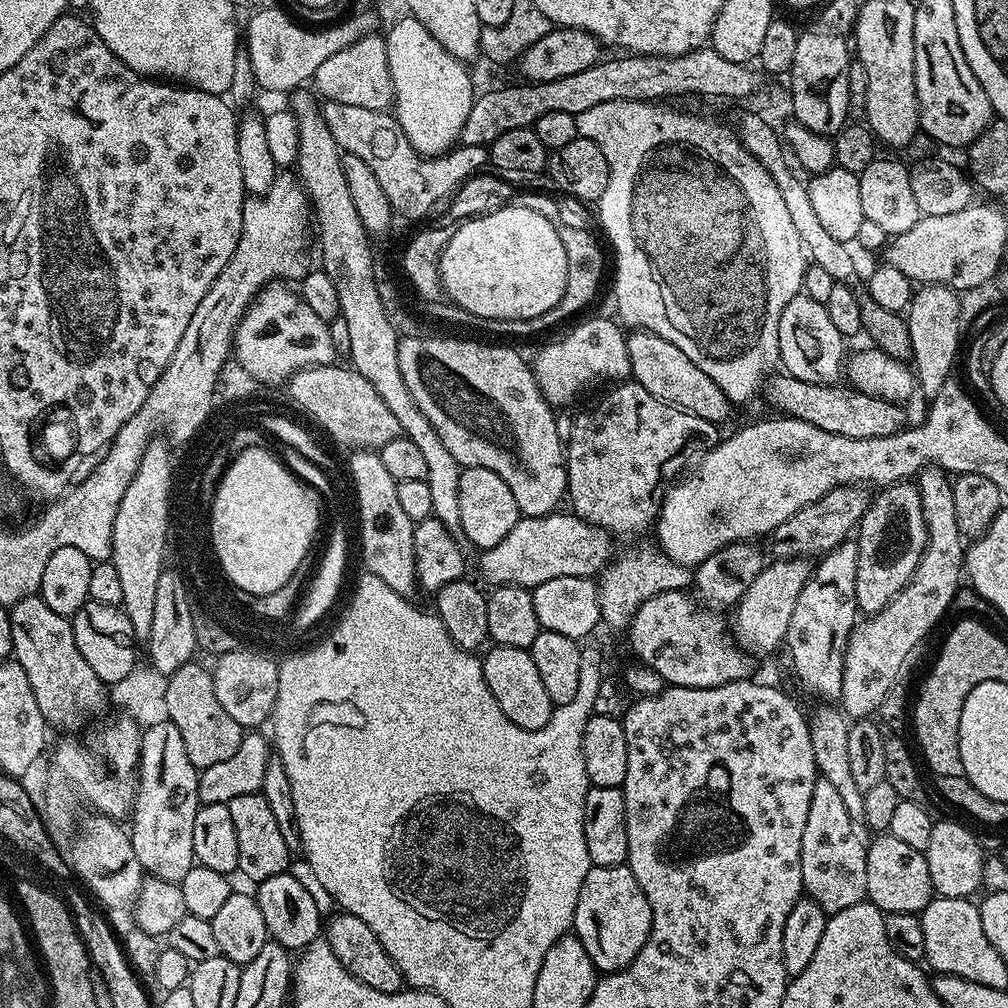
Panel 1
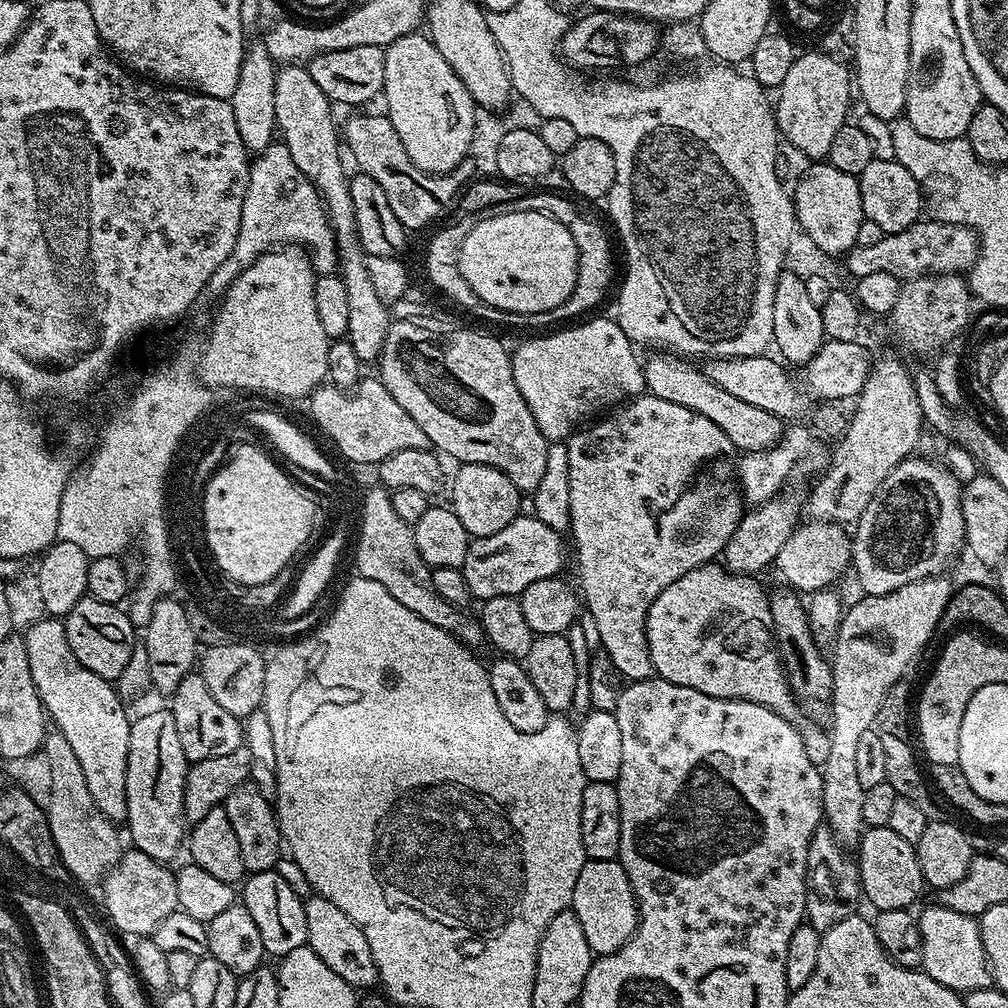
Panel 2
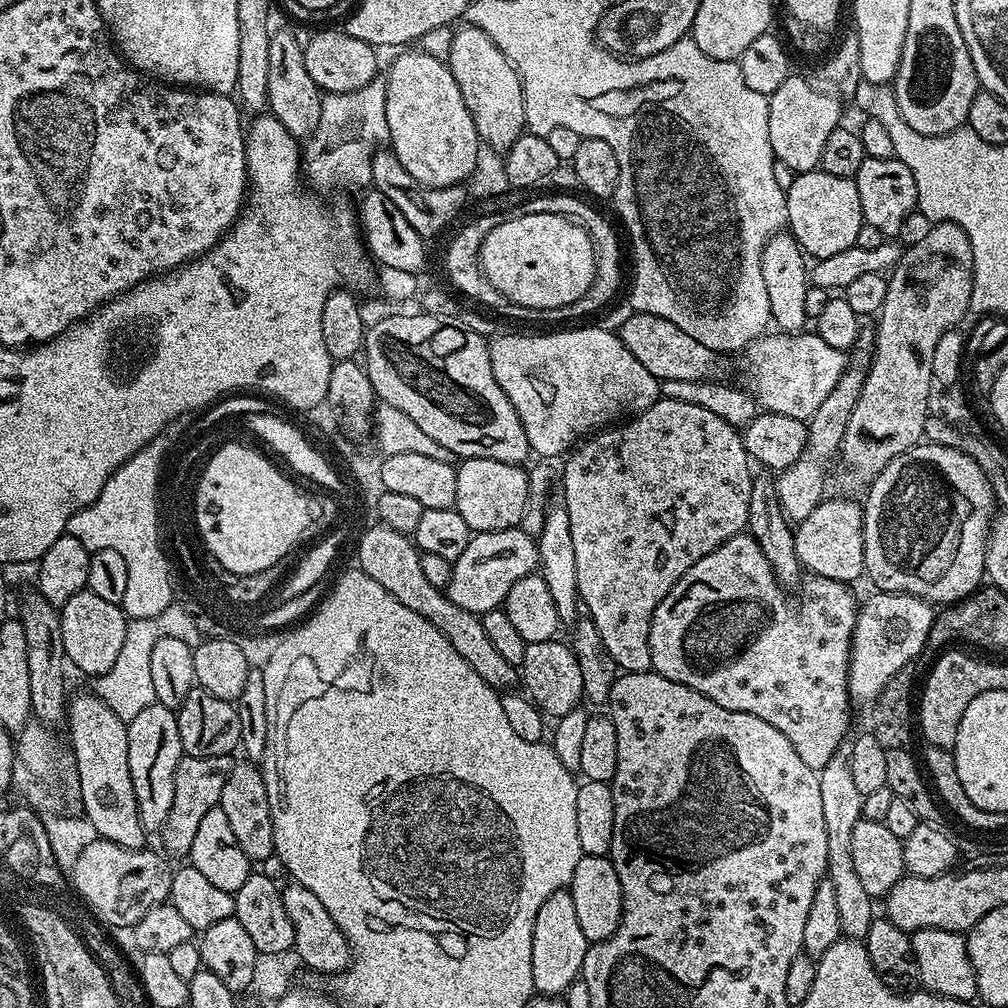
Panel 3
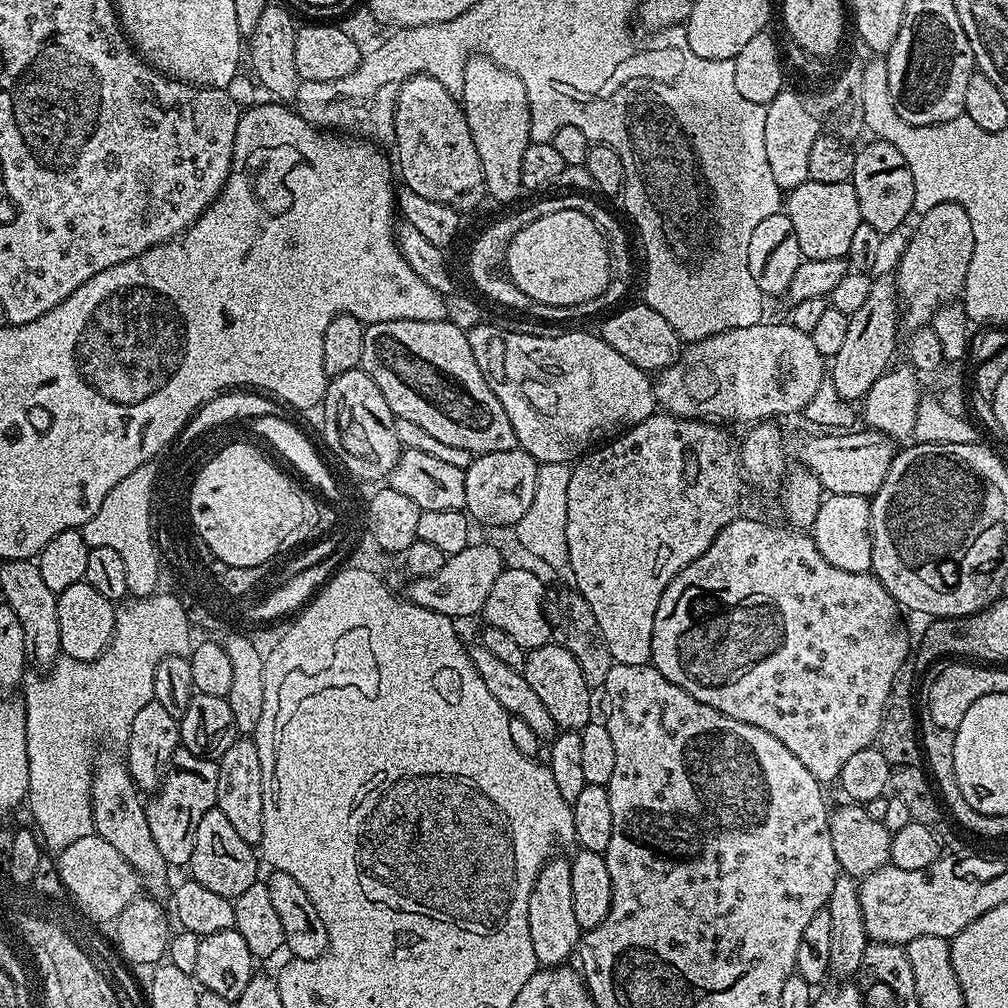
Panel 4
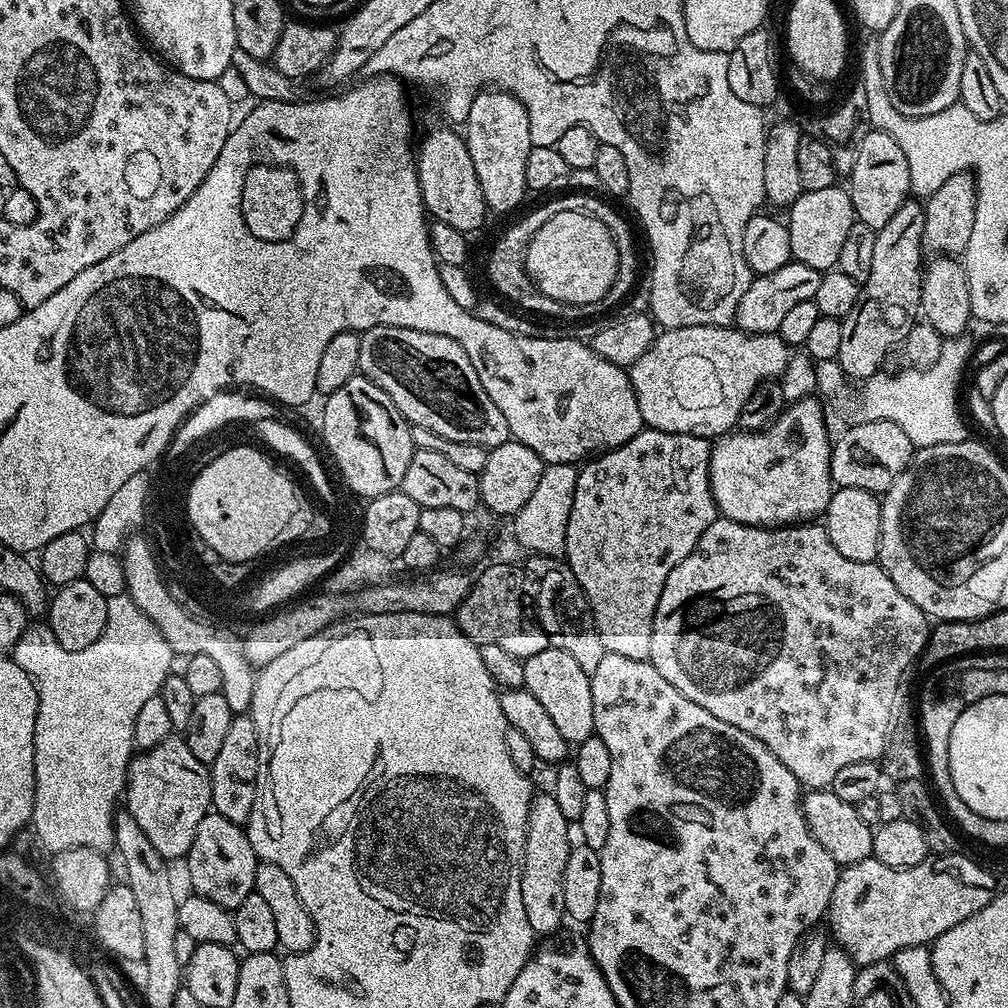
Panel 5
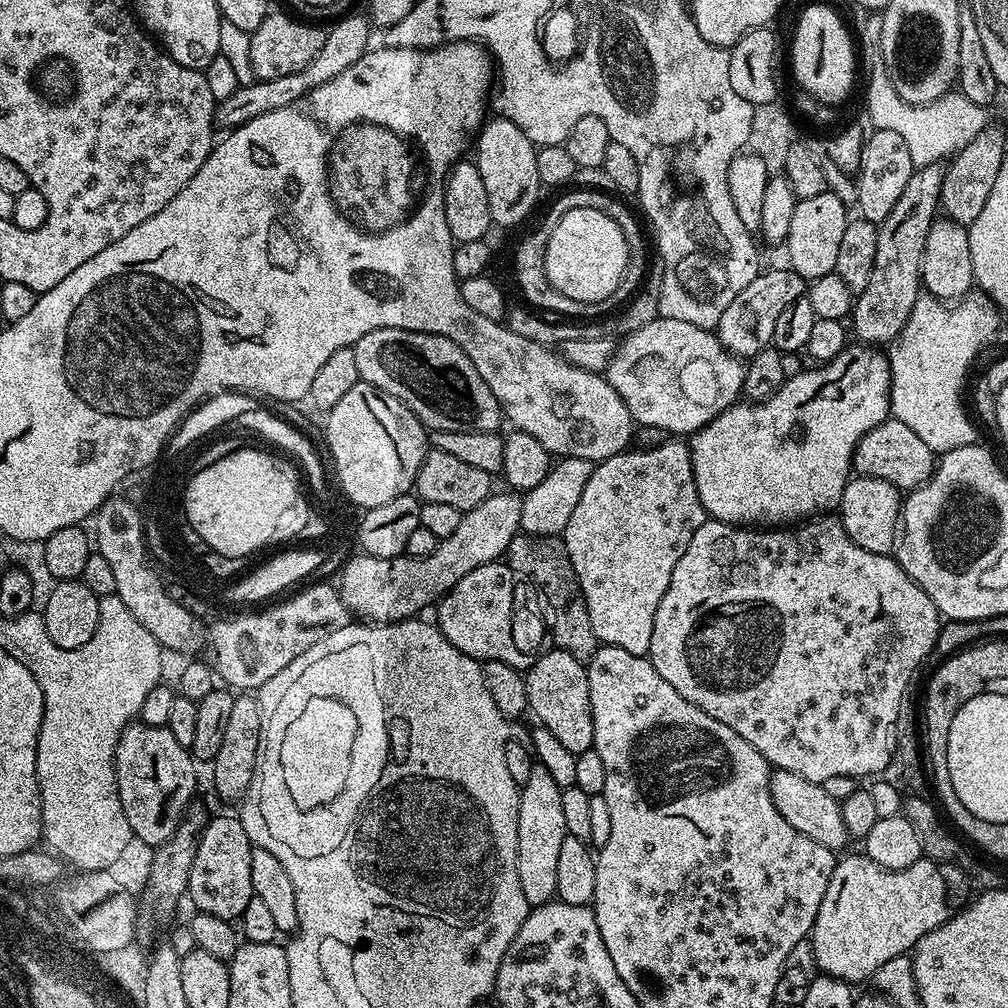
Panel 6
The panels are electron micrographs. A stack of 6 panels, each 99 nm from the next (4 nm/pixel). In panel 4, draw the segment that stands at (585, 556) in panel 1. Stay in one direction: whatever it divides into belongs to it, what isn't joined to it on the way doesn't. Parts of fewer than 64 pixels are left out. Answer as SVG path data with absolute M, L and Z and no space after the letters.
M472 542L467 548L458 550L458 554L447 557L438 574L413 579L406 592L406 599L411 604L417 604L426 610L434 610L443 616L479 617L484 611L486 598L490 598L494 582L498 580L498 574L504 571L505 567L506 561L500 557L500 552L494 545Z

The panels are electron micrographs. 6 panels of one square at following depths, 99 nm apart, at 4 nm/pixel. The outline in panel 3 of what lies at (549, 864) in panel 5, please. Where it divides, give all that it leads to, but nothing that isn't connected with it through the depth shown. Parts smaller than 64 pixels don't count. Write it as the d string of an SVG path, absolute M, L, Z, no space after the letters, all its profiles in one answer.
M561 890L550 894L534 918L534 938L532 939L532 977L534 989L541 997L556 998L572 983L581 979L584 959L590 941L578 926L578 914L574 911L571 891Z

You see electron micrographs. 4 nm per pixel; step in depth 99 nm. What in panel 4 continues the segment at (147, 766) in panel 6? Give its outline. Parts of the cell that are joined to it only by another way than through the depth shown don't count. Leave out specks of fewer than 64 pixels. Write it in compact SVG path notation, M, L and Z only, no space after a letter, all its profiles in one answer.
M182 746L177 748L172 756L172 769L165 775L164 783L155 793L156 801L147 805L150 834L154 837L162 858L170 866L176 866L176 864L188 866L192 863L198 822L202 822L202 814L206 814L216 806L218 790L216 766L215 760L204 760L201 756L190 754L190 750Z

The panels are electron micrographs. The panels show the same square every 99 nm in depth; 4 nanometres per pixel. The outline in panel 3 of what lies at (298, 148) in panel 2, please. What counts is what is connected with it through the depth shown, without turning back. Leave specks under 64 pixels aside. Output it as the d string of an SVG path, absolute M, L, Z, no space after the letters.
M278 30L272 32L272 37L270 38L270 71L268 80L268 108L271 115L276 116L278 122L282 122L282 126L286 126L286 130L290 130L292 136L297 138L311 137L318 126L318 118L322 114L322 106L320 105L322 93L317 88L314 78L310 78L310 73L306 70L304 44L294 33L278 32Z

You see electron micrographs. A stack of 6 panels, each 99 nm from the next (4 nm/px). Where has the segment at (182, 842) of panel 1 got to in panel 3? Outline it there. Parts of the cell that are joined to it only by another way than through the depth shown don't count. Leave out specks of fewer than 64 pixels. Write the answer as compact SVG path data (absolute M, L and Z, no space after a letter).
M158 703L151 704L146 706L146 710L142 710L142 714L127 721L127 725L130 782L134 782L134 794L138 798L144 831L156 834L163 828L170 808L174 806L174 778L178 762L184 756L176 712Z

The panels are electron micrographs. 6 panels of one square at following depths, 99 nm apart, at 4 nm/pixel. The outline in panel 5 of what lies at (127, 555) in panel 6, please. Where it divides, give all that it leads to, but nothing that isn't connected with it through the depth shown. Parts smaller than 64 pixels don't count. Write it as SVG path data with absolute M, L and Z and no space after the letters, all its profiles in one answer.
M132 542L128 548L128 560L122 560L123 574L126 576L126 594L136 606L151 621L159 626L163 638L169 643L173 655L187 658L194 654L203 654L217 663L218 670L222 671L222 686L220 691L234 714L247 713L252 707L254 686L256 685L256 670L249 662L245 652L244 639L240 634L230 630L231 627L206 625L194 618L182 607L167 590L158 576L158 571L148 550L142 542Z

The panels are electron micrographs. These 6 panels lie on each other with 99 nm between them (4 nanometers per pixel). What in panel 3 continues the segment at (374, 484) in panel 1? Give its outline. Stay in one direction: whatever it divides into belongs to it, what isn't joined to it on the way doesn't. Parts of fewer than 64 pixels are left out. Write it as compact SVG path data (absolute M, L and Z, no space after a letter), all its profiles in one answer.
M391 528L389 531L374 531L368 534L367 540L363 542L364 565L359 571L370 574L382 590L390 590L402 606L414 610L414 614L422 614L462 654L462 658L468 663L468 668L474 670L478 678L482 678L484 684L490 684L497 690L512 690L518 684L517 665L506 662L506 657L490 643L490 638L486 635L483 619L477 613L470 610L462 610L462 606L454 606L450 598L441 589L430 586L430 581L426 579L426 573L422 570L420 561L421 551L415 543L405 533Z

